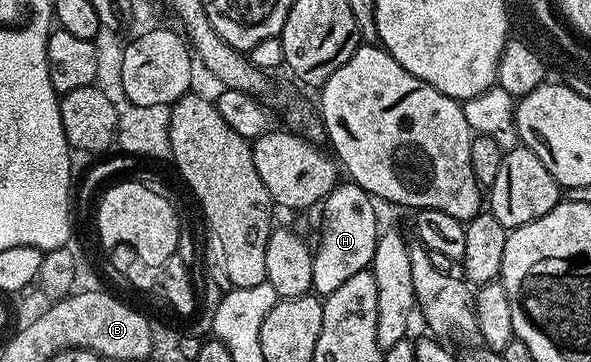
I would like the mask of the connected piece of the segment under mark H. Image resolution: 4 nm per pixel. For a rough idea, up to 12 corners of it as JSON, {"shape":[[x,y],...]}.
{"shape":[[352,181],[321,203],[312,290],[332,294],[371,264],[376,202]]}

